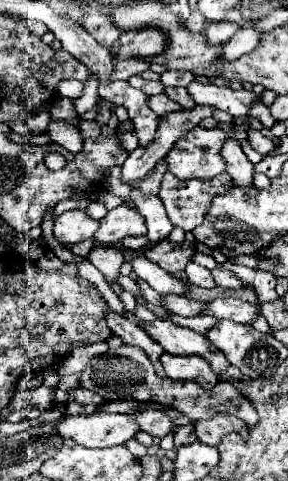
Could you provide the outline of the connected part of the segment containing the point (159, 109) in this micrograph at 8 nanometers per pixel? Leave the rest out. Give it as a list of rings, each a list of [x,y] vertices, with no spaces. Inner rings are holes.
[[[164,94],[149,96],[147,104],[159,116],[164,116],[169,112],[183,110],[179,104],[170,100]]]

